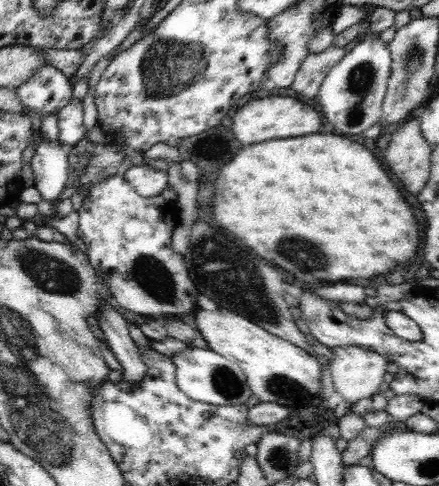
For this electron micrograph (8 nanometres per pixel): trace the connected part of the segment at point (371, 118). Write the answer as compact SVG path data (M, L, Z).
M361 37L361 42L343 56L323 80L318 95L321 112L337 131L353 135L363 133L380 121L389 71L391 57L388 45L378 37L374 40Z

